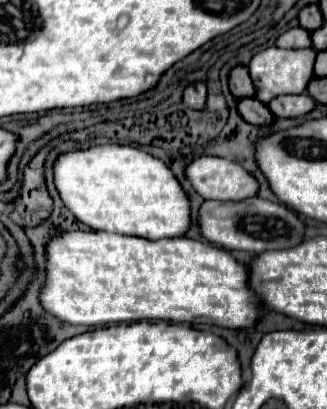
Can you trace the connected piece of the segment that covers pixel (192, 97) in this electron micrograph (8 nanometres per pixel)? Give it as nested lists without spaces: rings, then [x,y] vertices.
[[[195,82],[195,84],[187,84],[183,88],[183,102],[189,106],[189,108],[203,108],[205,104],[205,96],[207,96],[207,88],[203,82]]]

